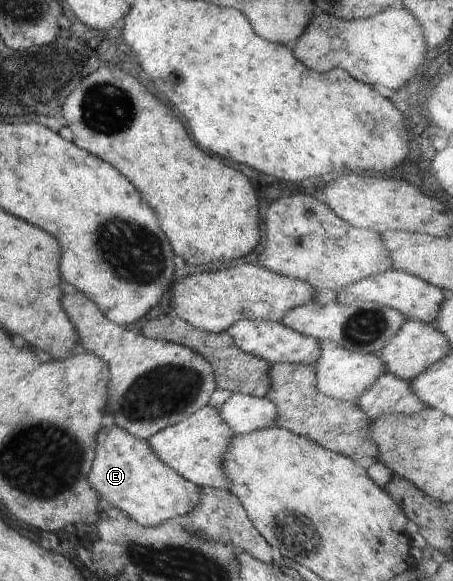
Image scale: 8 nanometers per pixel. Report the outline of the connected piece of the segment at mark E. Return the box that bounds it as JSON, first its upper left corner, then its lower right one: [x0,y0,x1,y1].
[88,424,200,527]

